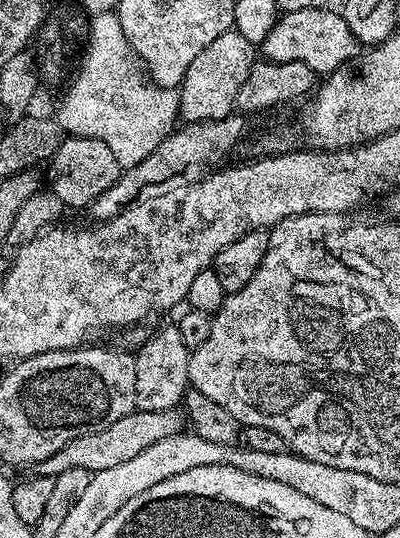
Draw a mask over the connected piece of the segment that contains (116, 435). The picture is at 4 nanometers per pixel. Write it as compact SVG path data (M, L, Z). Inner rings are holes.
M178 409L165 411L140 412L134 410L125 415L111 426L100 428L99 431L79 434L79 438L71 438L63 450L55 450L51 458L35 465L38 476L58 476L63 470L87 470L90 474L99 470L111 470L111 466L120 466L130 458L136 458L140 452L147 450L147 446L155 446L155 442L177 436L182 433L185 426L184 415Z

